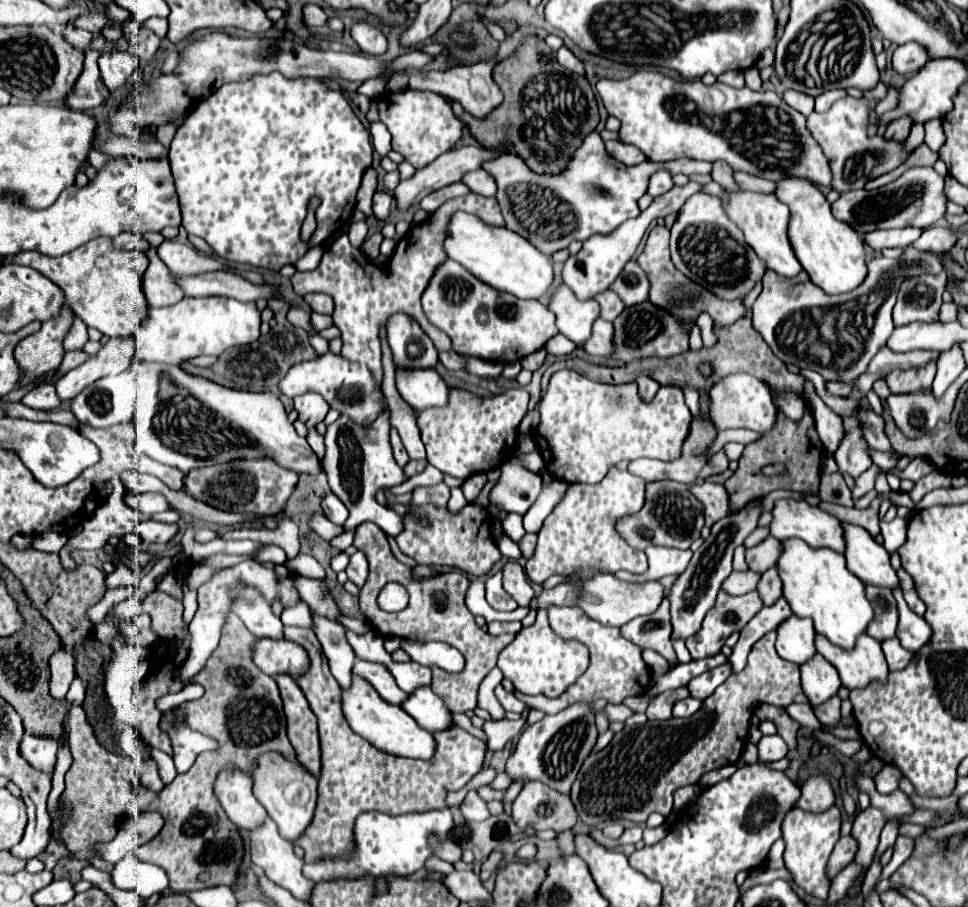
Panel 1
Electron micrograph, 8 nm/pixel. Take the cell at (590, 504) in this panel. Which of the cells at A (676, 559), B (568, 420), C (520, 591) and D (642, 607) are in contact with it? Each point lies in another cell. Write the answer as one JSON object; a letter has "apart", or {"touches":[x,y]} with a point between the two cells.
{"A":{"touches":[647,562]},"B":{"touches":[596,482]},"C":{"touches":[526,574]},"D":{"touches":[589,577]}}

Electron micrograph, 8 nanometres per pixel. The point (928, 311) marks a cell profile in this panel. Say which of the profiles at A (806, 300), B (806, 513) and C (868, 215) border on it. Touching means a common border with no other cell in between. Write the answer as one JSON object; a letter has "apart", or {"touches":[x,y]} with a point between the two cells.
{"A":{"touches":[899,287]},"B":"apart","C":"apart"}

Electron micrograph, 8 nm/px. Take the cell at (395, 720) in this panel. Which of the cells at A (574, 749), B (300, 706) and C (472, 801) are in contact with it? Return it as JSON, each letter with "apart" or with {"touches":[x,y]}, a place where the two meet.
{"A":"apart","B":"apart","C":"apart"}

